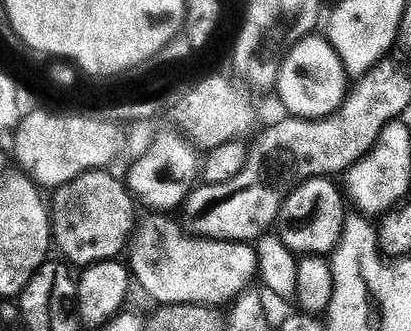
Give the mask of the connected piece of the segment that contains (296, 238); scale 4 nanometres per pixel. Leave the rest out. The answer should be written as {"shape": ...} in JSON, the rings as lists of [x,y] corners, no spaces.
{"shape":[[[328,176],[326,177],[311,177],[305,180],[302,180],[300,184],[301,186],[298,187],[297,190],[294,191],[293,194],[290,195],[288,198],[287,196],[282,200],[281,202],[281,212],[279,214],[279,229],[281,225],[281,230],[279,230],[279,236],[282,241],[290,249],[290,251],[295,255],[308,255],[310,257],[320,257],[322,255],[329,255],[334,252],[334,250],[337,249],[339,244],[342,242],[342,233],[347,226],[347,220],[345,220],[345,205],[347,209],[347,201],[346,198],[343,196],[342,190],[340,188],[337,189],[335,186],[332,185],[334,183]]]}

